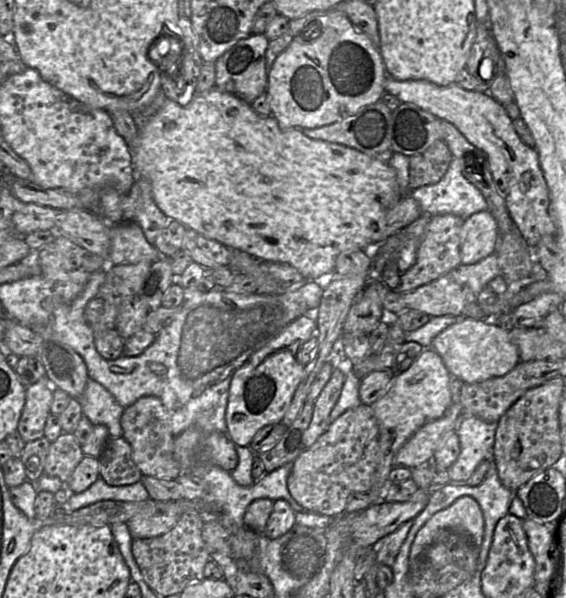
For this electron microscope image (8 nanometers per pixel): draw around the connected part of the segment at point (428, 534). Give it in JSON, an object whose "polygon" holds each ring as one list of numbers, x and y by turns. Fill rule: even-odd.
{"polygon":[[463,496,447,508,436,512,418,531,409,552,409,567,428,548,443,530,457,530,466,533,479,548,484,533,484,518,477,501]]}

